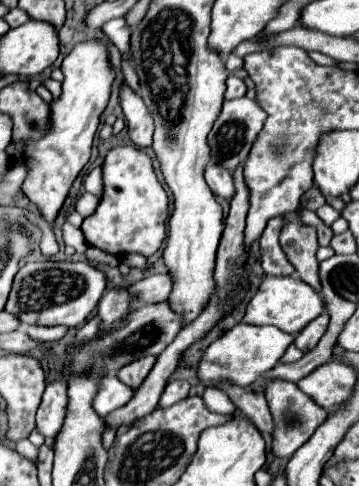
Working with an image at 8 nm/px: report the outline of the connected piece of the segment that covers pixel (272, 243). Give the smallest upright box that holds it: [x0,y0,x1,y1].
[259,218,295,276]

